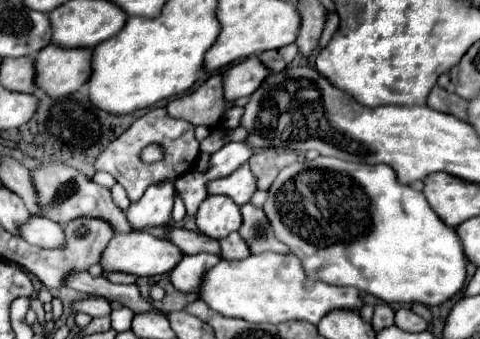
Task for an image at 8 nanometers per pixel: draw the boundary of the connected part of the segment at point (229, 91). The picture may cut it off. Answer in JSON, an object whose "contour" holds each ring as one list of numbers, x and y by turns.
{"contour":[[249,57,225,71,225,95,235,101,245,95,253,95,255,89,271,75,271,71,261,63,259,57]]}

